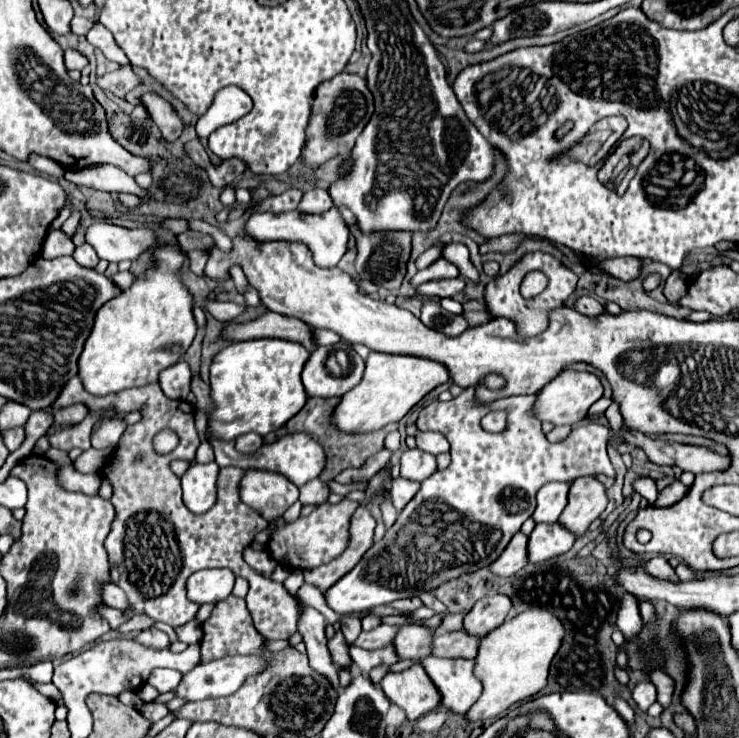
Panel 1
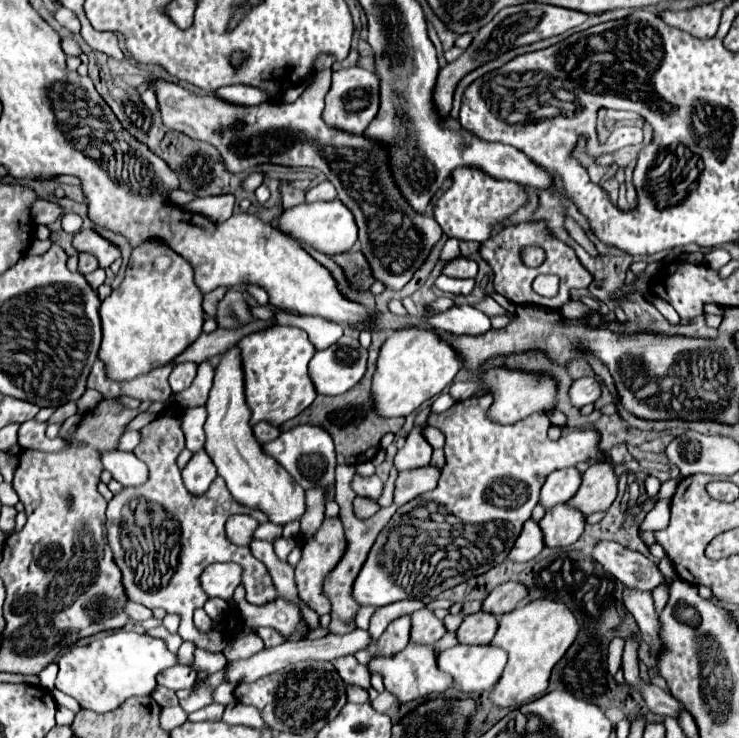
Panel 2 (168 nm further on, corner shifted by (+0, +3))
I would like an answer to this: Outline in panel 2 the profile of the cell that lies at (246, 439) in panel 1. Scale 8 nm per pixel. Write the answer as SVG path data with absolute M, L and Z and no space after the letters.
M259 422L259 424L253 426L253 434L255 434L255 438L257 438L261 444L265 444L265 442L269 442L269 440L275 440L275 438L281 434L281 430L279 430L277 426L269 424L269 422Z

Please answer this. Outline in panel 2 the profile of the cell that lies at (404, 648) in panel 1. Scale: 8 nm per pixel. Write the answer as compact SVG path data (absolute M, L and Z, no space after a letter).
M419 610L411 616L413 628L411 628L411 640L419 644L435 644L447 630L445 624L431 612L431 610Z

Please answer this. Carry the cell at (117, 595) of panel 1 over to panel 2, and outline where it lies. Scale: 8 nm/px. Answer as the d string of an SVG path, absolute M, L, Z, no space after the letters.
M127 602L127 608L125 608L125 610L129 612L129 618L133 618L133 620L137 620L137 622L149 620L149 618L153 616L153 612L151 612L149 608L145 608L145 606L141 606L141 604L135 604L135 602Z

